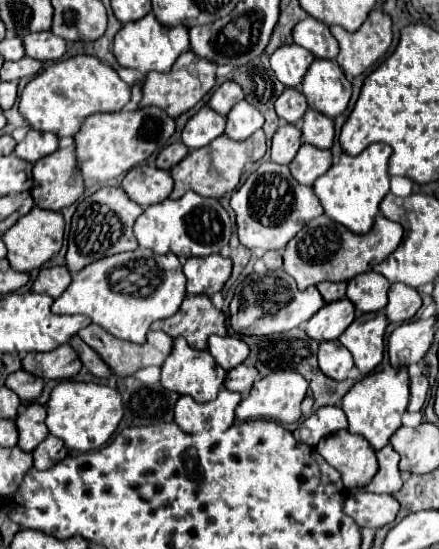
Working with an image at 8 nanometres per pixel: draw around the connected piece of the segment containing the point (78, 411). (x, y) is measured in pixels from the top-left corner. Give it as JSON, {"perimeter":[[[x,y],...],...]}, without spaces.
{"perimeter":[[[61,381],[51,391],[45,423],[49,427],[49,433],[63,439],[69,451],[85,453],[103,447],[109,441],[109,437],[115,433],[121,419],[123,419],[123,405],[119,391],[97,383]]]}

